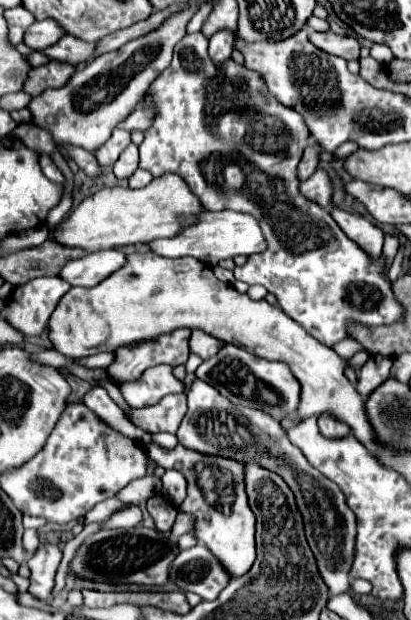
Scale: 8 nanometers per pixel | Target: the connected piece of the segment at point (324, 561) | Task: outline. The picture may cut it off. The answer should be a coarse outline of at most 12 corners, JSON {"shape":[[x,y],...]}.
{"shape":[[199,378],[185,448],[259,464],[295,494],[331,594],[347,592],[355,514],[269,414]]}

